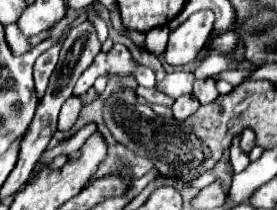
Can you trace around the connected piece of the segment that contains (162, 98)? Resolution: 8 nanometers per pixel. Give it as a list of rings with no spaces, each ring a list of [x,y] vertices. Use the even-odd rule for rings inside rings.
[[[138,87],[136,93],[138,93],[140,97],[144,97],[146,101],[150,101],[150,103],[160,103],[160,105],[166,105],[166,107],[172,107],[172,103],[174,103],[172,97],[164,95],[162,91],[156,91],[156,89],[144,89],[144,87]]]

